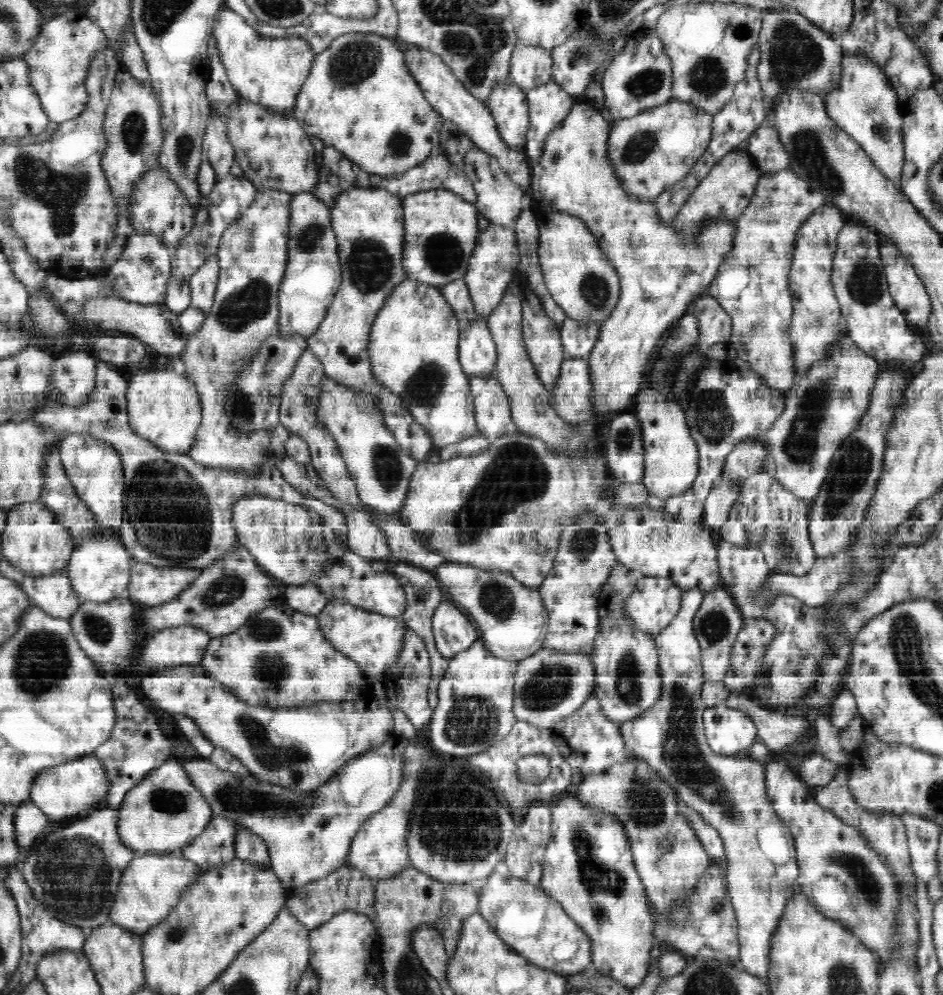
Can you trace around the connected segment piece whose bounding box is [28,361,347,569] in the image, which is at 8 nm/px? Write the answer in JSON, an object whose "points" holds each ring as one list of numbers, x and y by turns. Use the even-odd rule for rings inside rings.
{"points":[[99,361,96,370,95,390,91,393,88,403,80,407,62,406,59,404,47,405,38,412,30,414,28,418,43,423,48,431,55,432,57,441,66,435,86,432,104,442,111,443,120,458,123,459,124,471,124,514,123,522,115,531,123,543,131,558,138,562,148,563,157,567,192,567,202,569,210,566,215,559,220,559,230,547,233,546,237,534,232,524,233,505,244,499,263,495,266,497,284,500,288,503,299,503,304,507,311,508,319,515,323,515,323,522,332,527,342,536,342,542,347,542,346,519,342,512,335,507,316,498,305,496,302,491,296,490,290,485,276,467,275,459,270,455,261,464,261,471,255,475,246,475,242,471,230,471,223,467,205,467,192,460,187,453,165,451,163,447,150,443,132,431,130,418,127,411,128,382,118,374,116,367]]}

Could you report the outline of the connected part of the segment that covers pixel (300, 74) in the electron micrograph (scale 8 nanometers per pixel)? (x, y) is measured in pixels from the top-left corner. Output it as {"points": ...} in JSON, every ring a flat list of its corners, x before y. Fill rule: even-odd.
{"points":[[224,5,214,15,213,23,211,39,216,41,227,77,241,98,269,109,277,116,292,116,296,98,315,57,309,44,300,37,264,40,242,16]]}

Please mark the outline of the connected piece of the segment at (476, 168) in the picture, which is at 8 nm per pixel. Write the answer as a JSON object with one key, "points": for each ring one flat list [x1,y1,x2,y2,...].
{"points":[[474,145,469,148,464,157,463,171,475,188,477,194,475,205,478,207,479,214,496,225,514,225,517,215,522,210,521,202,526,192,514,184,506,171,499,166,496,158]]}

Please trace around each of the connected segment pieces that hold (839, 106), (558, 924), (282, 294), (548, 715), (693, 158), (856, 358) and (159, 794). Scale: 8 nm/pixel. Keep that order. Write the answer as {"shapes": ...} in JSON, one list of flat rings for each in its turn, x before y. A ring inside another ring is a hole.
{"shapes":[[[843,52,842,70,843,80,838,88,823,96,827,113,838,123,840,129,860,143,876,168,902,189,905,148,898,95,889,85,883,70,863,56]],[[496,870,478,895,479,914,509,947,531,963,560,975,576,976,591,969,594,943,583,927,544,889]],[[310,191,295,193,291,202,290,253,288,254,287,272,279,288,280,316,276,331,280,336,302,335,307,340,317,331,325,314,332,304,337,287,340,284,341,268,339,265,338,241,332,230,331,207]],[[538,646,533,655,517,663,513,698,516,720,550,730,560,719,576,712,593,694,595,676,592,652,564,652]],[[672,98,636,116,613,122,608,150,623,186,639,199,656,200,663,190,682,180,706,152,712,138,713,117,695,103]],[[846,336,842,340,842,348,836,348,826,361,812,366,811,371,804,377,796,379,796,384,788,390,786,409,780,414,775,425,764,434,766,458,764,458,763,470,800,499,814,502,817,497,819,498,819,492,823,488,824,481,827,480,834,453,848,436,859,429,861,418,868,411,870,400,872,400,873,384,880,370,882,367,876,359,858,349,855,342]],[[174,758,157,766,139,785,133,786,118,810,119,837,133,848,136,856,169,853,189,846,214,815,207,798]]]}

